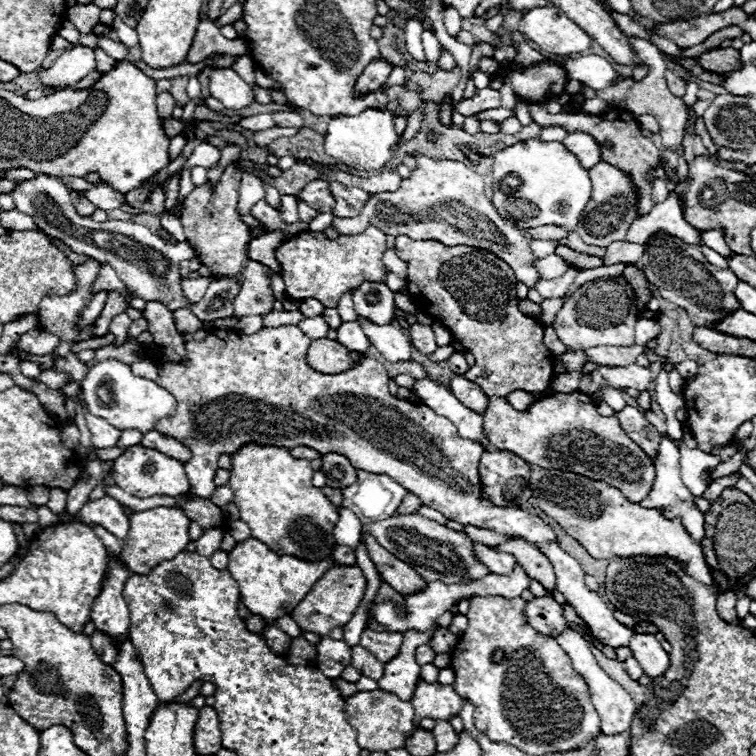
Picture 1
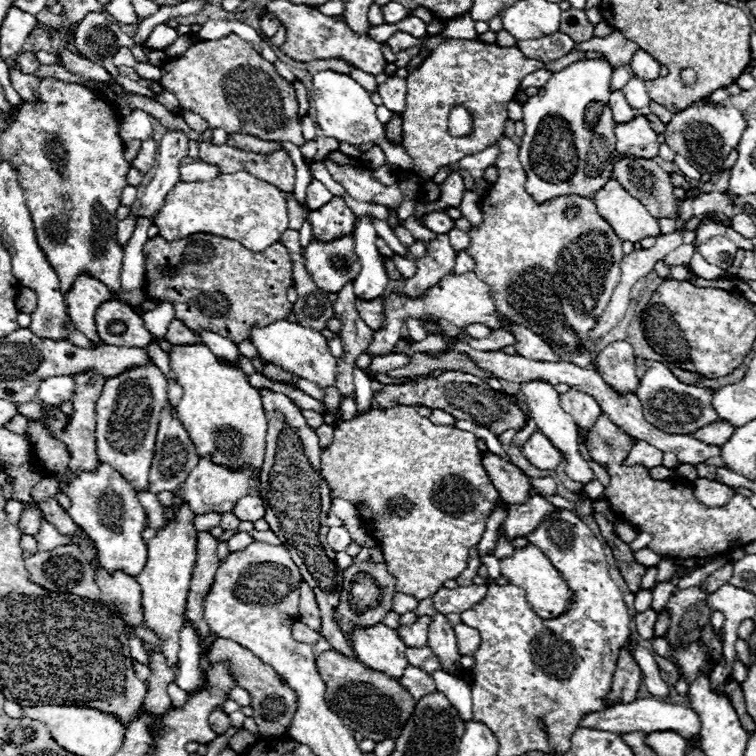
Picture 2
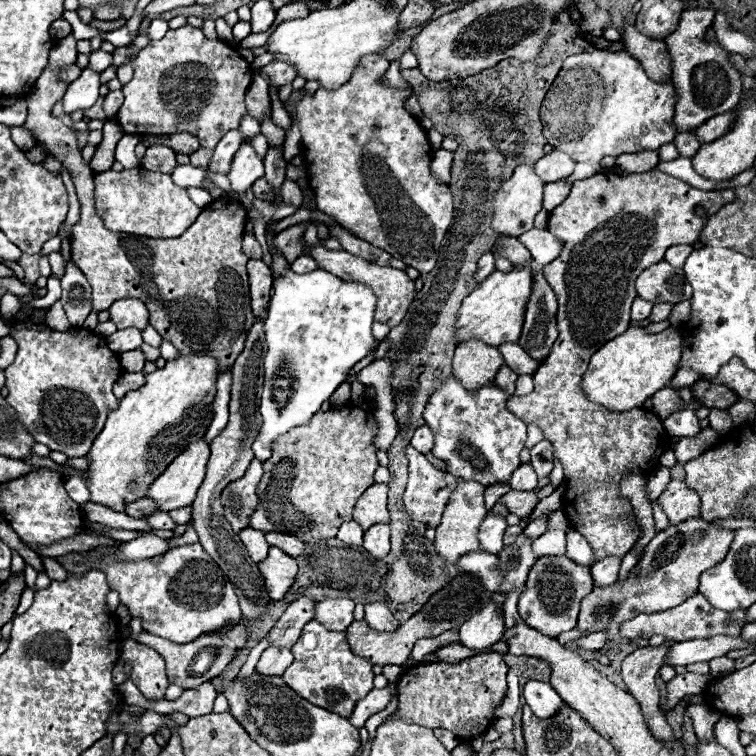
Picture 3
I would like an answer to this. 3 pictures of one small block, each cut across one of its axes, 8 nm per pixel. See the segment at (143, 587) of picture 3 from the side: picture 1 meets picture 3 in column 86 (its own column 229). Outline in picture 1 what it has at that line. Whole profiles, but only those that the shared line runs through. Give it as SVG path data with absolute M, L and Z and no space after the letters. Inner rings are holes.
M246 538L238 542L232 548L232 552L228 552L228 556L228 572L232 572L234 580L240 586L240 600L252 614L260 614L268 622L284 614L290 614L300 604L300 600L310 592L312 584L334 566L334 560L330 558L324 558L320 562L308 562L296 556L278 554L256 538Z

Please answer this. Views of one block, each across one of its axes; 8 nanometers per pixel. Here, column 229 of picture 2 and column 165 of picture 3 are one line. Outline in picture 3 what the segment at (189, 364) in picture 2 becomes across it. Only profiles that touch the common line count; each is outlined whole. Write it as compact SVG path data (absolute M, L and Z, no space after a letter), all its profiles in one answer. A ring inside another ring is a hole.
M178 354L174 360L168 360L164 368L156 368L146 374L144 386L128 392L116 410L112 410L106 418L102 432L96 436L88 458L88 480L86 486L90 490L90 502L108 506L116 512L124 512L128 502L134 502L144 496L146 486L164 472L164 468L180 454L184 448L196 440L202 440L210 422L212 422L212 402L216 398L216 378L218 378L218 362L206 354ZM136 482L138 488L130 490L128 484Z

